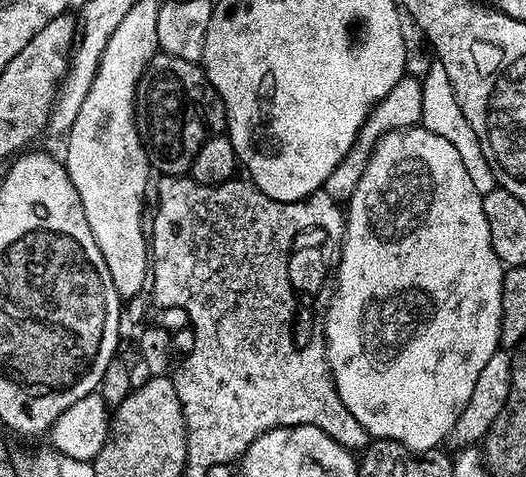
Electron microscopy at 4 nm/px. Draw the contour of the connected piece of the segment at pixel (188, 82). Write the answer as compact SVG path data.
M157 54L148 61L148 67L142 73L140 82L136 86L134 119L141 141L146 142L150 149L151 167L155 171L157 168L157 173L175 177L191 169L192 161L201 146L213 136L221 135L226 128L224 103L220 101L218 93L213 90L212 83L205 76L203 67L197 66L191 60L179 60L167 54Z

